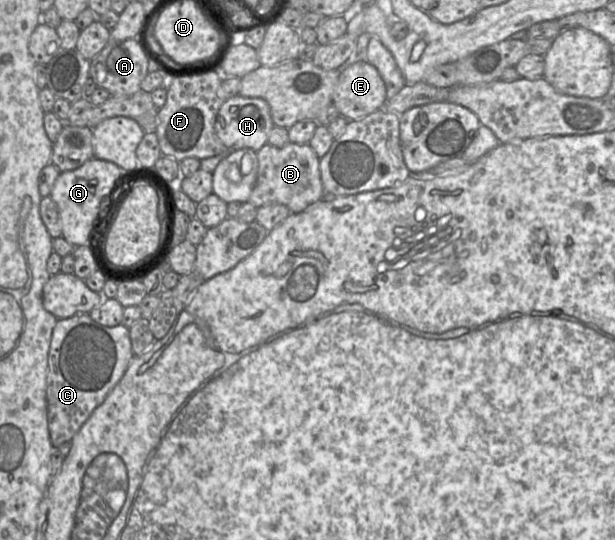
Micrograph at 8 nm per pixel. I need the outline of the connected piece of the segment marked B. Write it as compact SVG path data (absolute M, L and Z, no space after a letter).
M288 142L281 148L265 144L256 152L256 155L258 160L257 179L248 200L256 208L281 204L286 206L291 213L299 213L325 197L320 176L320 158L309 144Z

